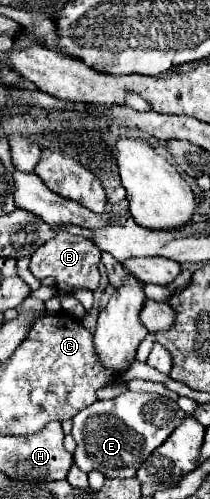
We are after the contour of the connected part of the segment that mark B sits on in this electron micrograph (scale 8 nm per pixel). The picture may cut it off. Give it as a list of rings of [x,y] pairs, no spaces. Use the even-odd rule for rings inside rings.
[[[65,231],[57,233],[53,239],[49,239],[47,243],[43,243],[33,255],[31,255],[31,263],[29,269],[37,279],[45,279],[45,277],[53,277],[57,289],[67,289],[67,291],[75,291],[81,287],[87,287],[91,291],[95,291],[99,287],[99,261],[101,261],[101,251],[97,249],[97,245],[93,245],[89,239],[79,237],[79,235],[69,235]]]

